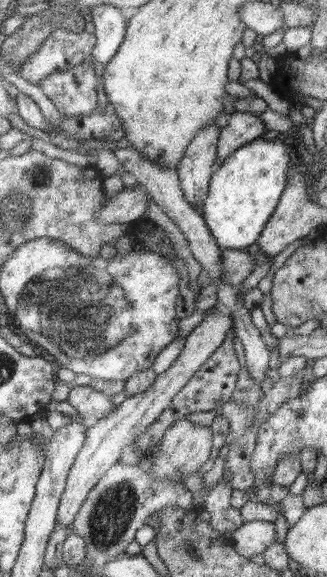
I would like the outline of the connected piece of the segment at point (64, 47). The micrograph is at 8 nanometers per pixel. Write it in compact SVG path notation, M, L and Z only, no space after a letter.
M56 29L39 50L24 62L18 75L34 85L39 85L46 76L66 72L87 60L97 41L95 34L86 30L74 32Z

